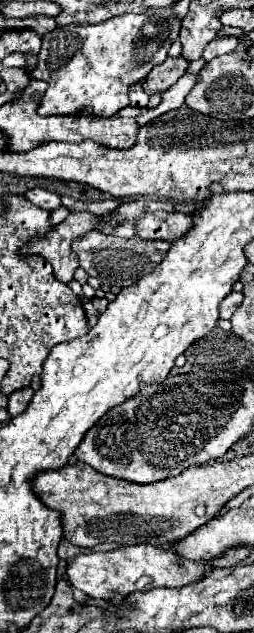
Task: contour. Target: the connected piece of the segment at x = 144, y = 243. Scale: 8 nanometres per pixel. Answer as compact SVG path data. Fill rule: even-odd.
M97 230L87 232L83 238L73 242L73 252L77 254L79 266L93 278L97 278L105 288L123 288L137 282L143 274L149 274L167 254L169 242L163 240L141 240L139 236L133 238L119 238L113 234L101 234Z

